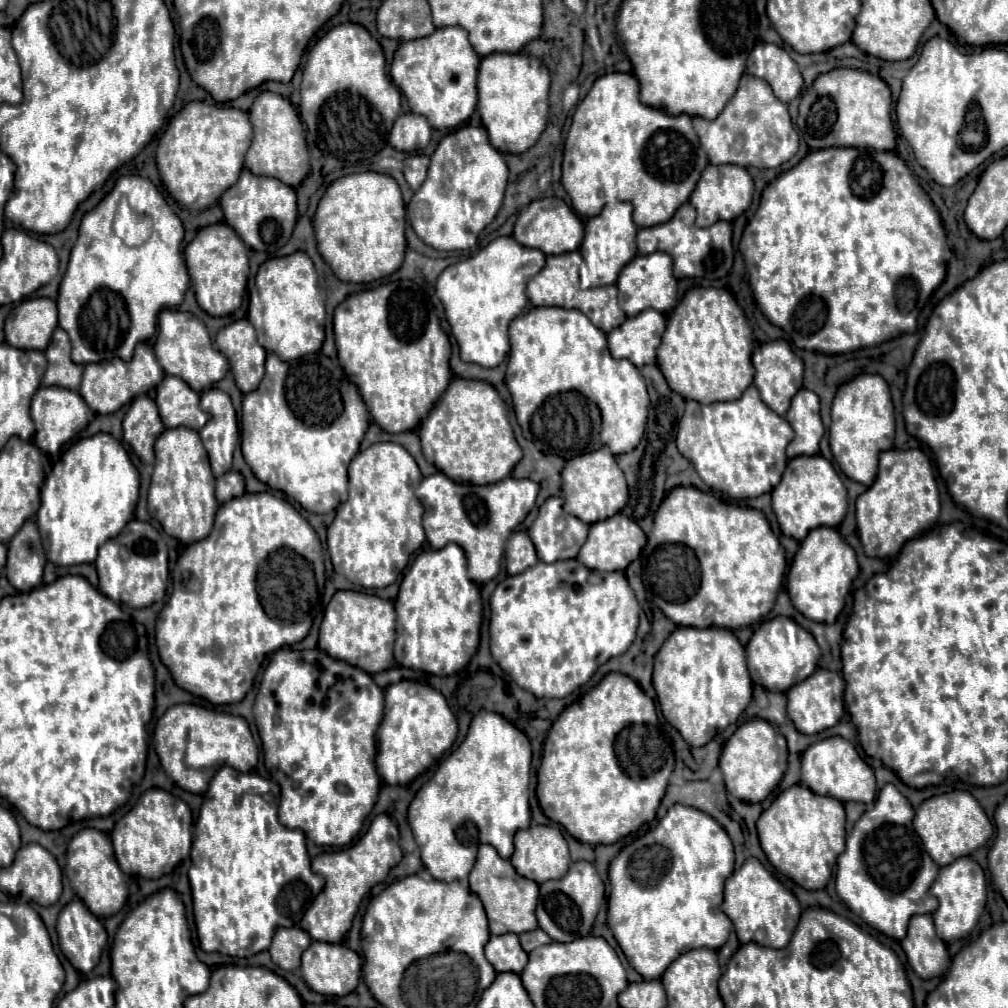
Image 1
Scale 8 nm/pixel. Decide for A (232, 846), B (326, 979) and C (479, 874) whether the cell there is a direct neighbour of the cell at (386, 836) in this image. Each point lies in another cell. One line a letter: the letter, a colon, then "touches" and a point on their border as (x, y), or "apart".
A: touches (318, 894)
B: touches (327, 942)
C: apart

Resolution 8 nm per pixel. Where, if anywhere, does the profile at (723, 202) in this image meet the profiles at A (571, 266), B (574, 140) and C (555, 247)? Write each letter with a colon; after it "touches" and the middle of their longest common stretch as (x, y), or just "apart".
A: apart
B: touches (696, 182)
C: apart

